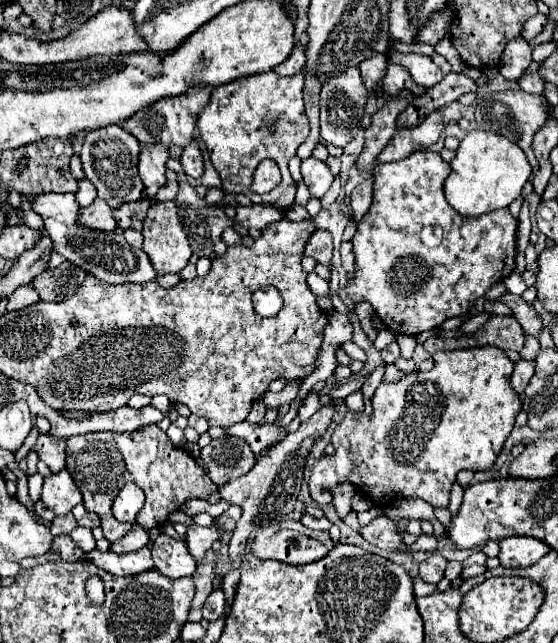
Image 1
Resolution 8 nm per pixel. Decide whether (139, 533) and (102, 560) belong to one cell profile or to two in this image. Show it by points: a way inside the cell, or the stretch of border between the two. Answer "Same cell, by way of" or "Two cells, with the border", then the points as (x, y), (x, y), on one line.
Two cells, with the border (111, 551), (119, 555), (129, 554), (130, 552), (137, 552), (138, 550), (141, 550), (142, 548), (146, 547)

